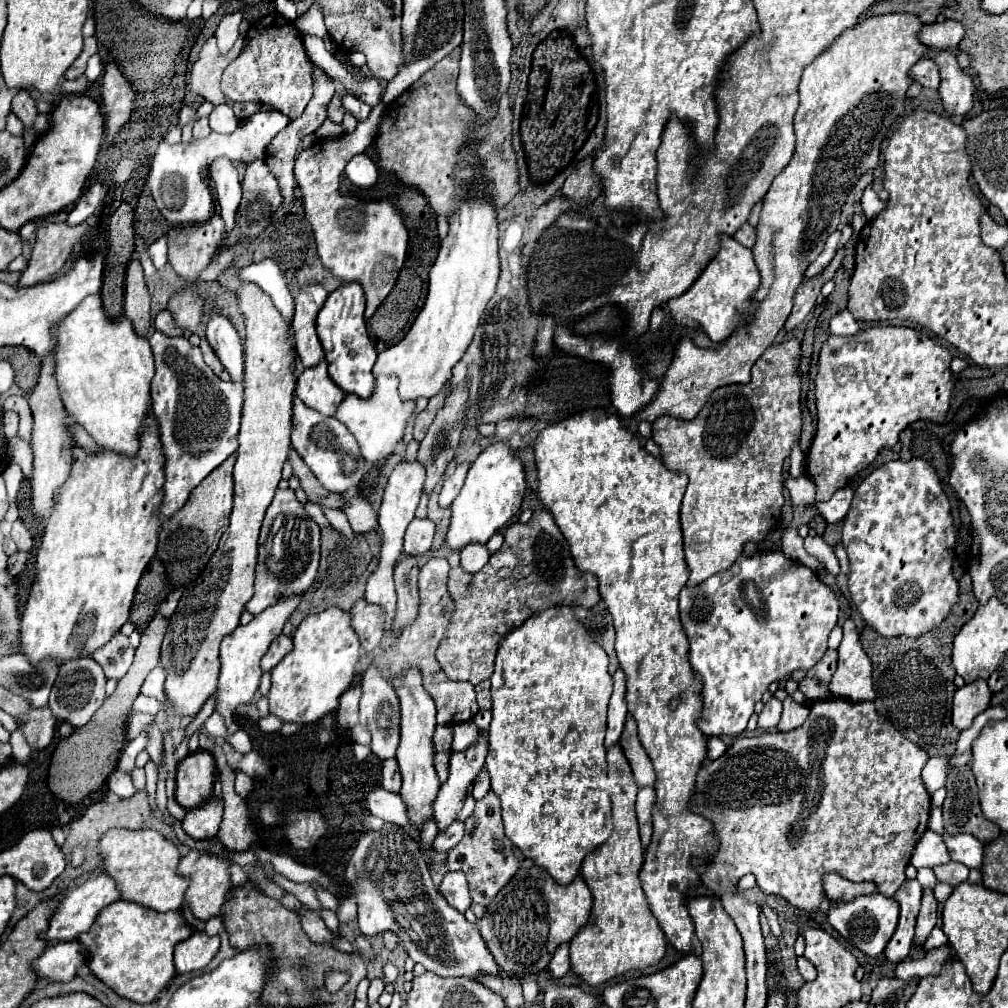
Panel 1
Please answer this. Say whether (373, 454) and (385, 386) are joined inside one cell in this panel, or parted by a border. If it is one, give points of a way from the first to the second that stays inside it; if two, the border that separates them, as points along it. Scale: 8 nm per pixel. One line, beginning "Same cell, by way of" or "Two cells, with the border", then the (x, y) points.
Same cell, by way of (377, 420)

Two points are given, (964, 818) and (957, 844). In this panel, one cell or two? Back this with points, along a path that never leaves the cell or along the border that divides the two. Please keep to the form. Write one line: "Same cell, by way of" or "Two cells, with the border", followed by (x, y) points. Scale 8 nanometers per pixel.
Two cells, with the border (945, 832), (948, 832), (950, 835), (969, 833), (970, 835), (976, 837), (976, 839), (979, 839), (981, 842), (984, 842), (985, 844)

